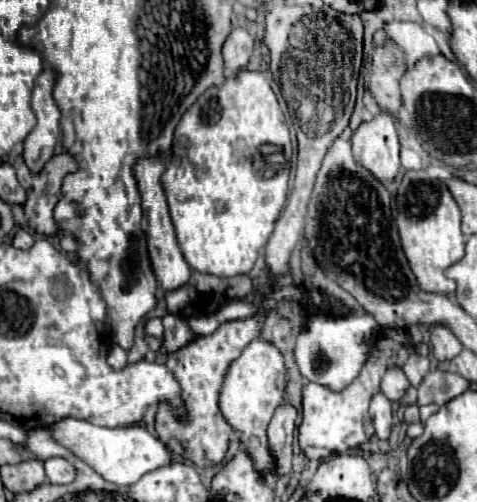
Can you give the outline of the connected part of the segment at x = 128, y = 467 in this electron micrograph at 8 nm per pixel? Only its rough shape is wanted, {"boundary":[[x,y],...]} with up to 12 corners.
{"boundary":[[65,417],[49,431],[103,479],[133,485],[175,463],[145,427]]}

